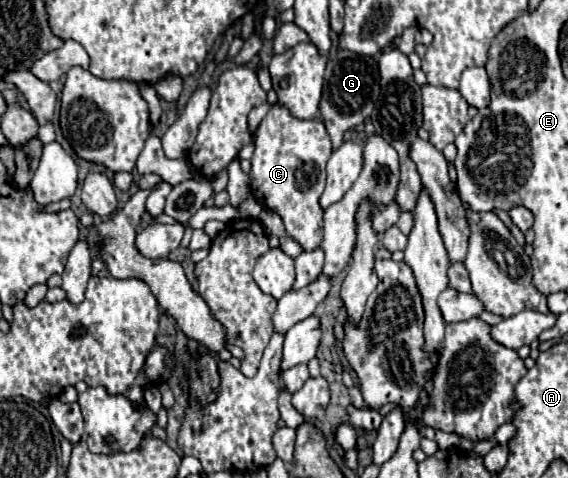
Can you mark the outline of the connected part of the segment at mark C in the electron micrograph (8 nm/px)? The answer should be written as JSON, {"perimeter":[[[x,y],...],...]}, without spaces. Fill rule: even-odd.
{"perimeter":[[[279,104],[271,106],[257,128],[249,172],[255,196],[263,196],[265,206],[281,216],[287,234],[297,240],[303,250],[315,250],[323,240],[323,208],[319,198],[325,190],[325,164],[331,150],[331,138],[321,120],[299,120]]]}

